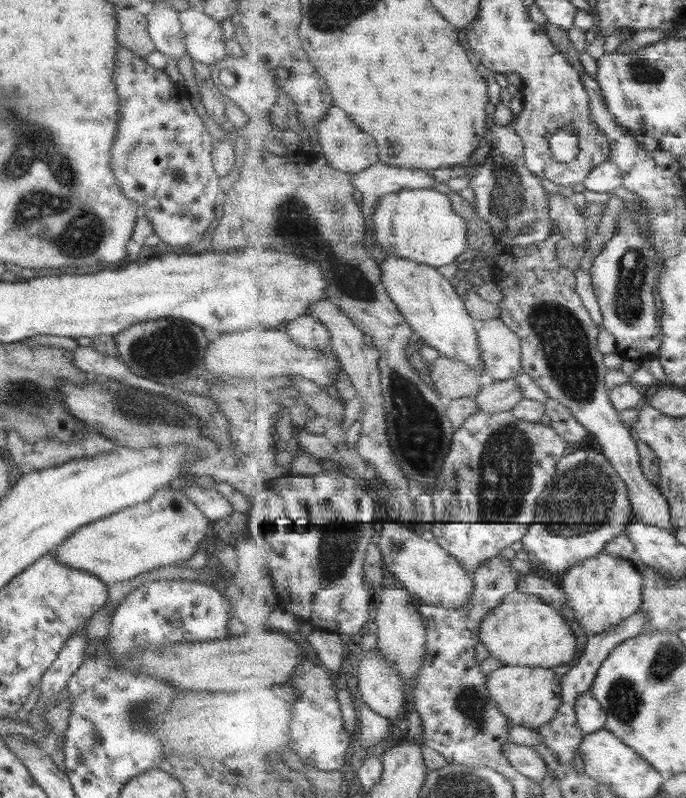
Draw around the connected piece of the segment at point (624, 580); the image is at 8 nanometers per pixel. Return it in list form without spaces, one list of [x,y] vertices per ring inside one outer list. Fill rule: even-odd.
[[[603,552],[567,570],[562,586],[569,598],[569,607],[573,609],[575,621],[590,636],[618,626],[643,608],[645,577],[637,567],[637,560],[619,558]]]

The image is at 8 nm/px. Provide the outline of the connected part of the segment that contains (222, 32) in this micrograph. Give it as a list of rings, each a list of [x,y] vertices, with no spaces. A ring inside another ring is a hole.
[[[196,8],[179,11],[178,19],[185,53],[192,62],[210,66],[227,59],[224,50],[228,36],[226,24],[213,20]]]

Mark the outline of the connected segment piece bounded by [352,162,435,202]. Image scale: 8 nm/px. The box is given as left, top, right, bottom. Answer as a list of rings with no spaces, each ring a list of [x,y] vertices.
[[[381,162],[357,173],[352,181],[356,190],[363,192],[365,200],[373,202],[386,194],[405,189],[431,189],[435,184],[435,178],[425,170],[393,167]]]

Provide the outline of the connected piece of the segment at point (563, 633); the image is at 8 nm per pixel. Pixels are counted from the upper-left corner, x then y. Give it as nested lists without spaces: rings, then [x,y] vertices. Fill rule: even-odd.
[[[518,593],[519,600],[514,604],[501,604],[491,613],[486,614],[481,626],[482,643],[487,647],[490,655],[509,666],[541,666],[552,669],[554,666],[564,665],[575,660],[577,654],[577,636],[571,626],[565,622],[561,612],[542,602],[537,595]]]

